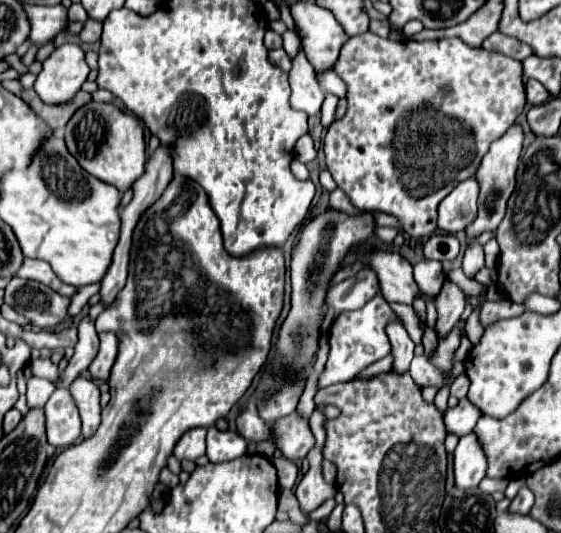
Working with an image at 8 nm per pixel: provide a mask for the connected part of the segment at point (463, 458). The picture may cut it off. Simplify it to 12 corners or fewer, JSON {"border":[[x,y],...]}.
{"border":[[475,434],[459,438],[453,454],[455,486],[475,488],[487,460]]}

